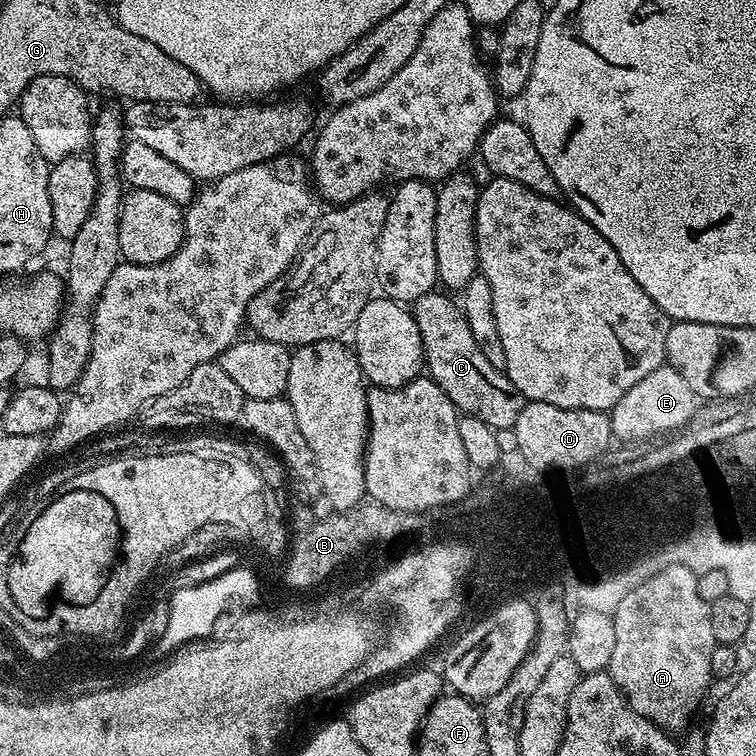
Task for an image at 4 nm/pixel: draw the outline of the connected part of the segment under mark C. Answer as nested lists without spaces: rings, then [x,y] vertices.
[[[440,290],[428,292],[410,308],[422,334],[427,375],[463,415],[482,418],[482,422],[497,430],[515,429],[518,414],[522,414],[526,403],[524,395],[501,369],[488,367],[482,350],[478,350],[478,342],[474,342],[474,334],[470,334],[470,326],[466,326],[461,305],[443,294],[448,295]]]

